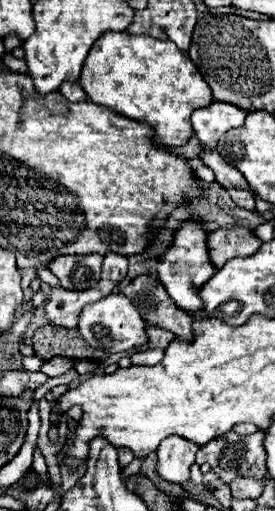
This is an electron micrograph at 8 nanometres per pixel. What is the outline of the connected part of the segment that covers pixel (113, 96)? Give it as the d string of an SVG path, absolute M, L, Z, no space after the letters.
M105 32L91 48L79 84L89 100L153 128L153 144L177 148L193 136L191 112L213 102L209 84L173 42L129 32Z

